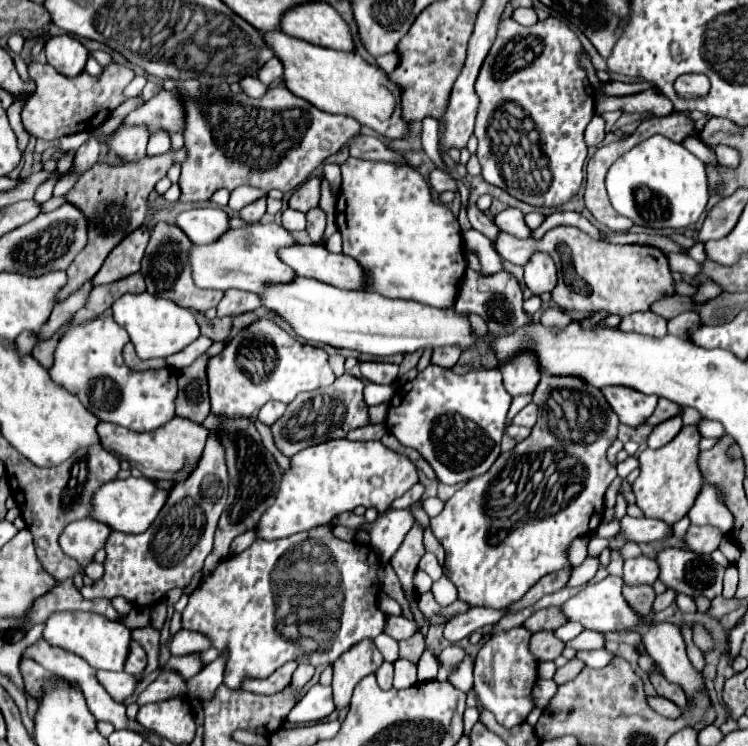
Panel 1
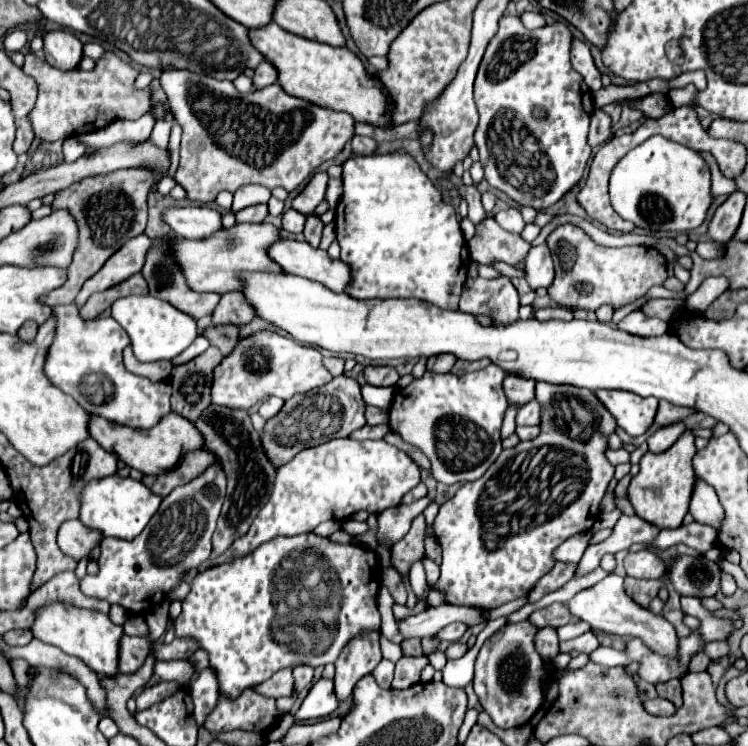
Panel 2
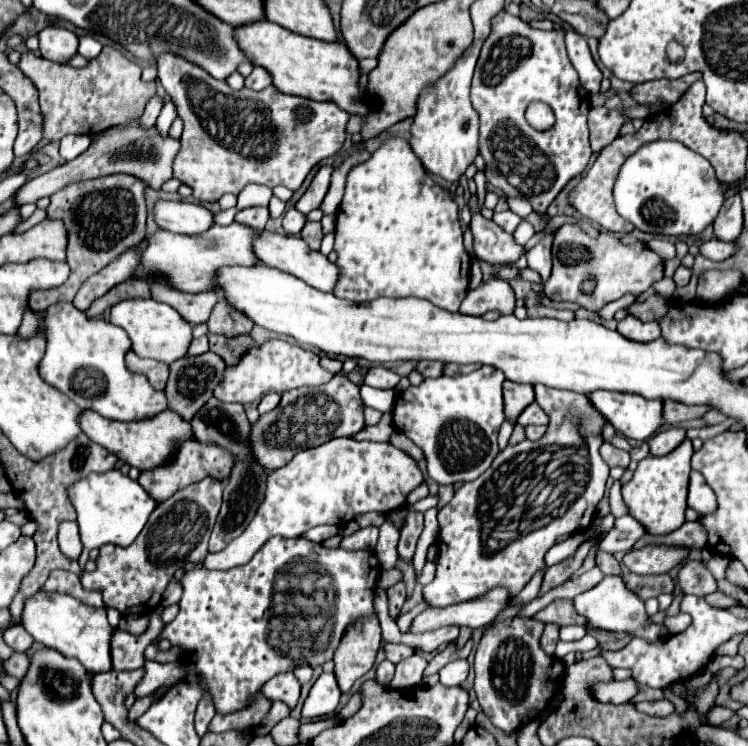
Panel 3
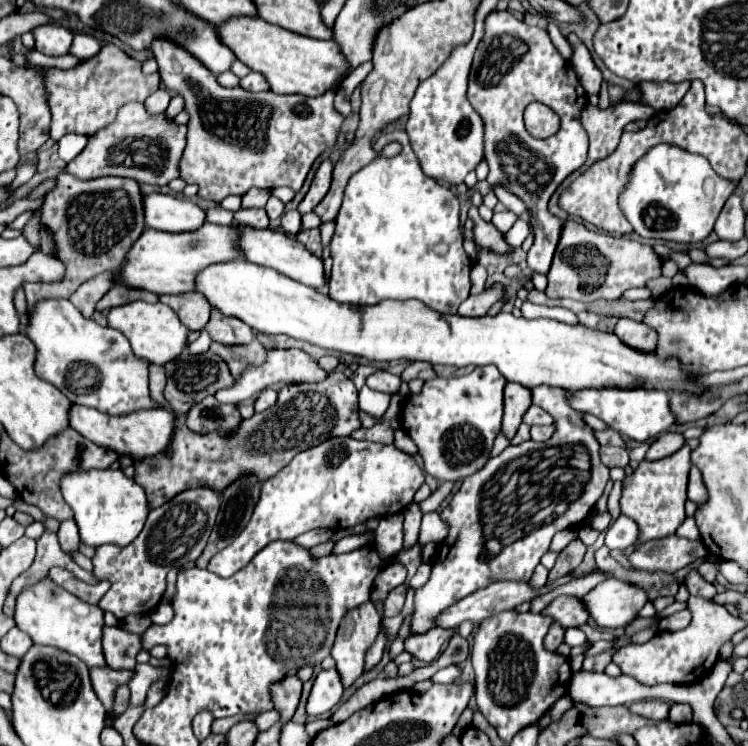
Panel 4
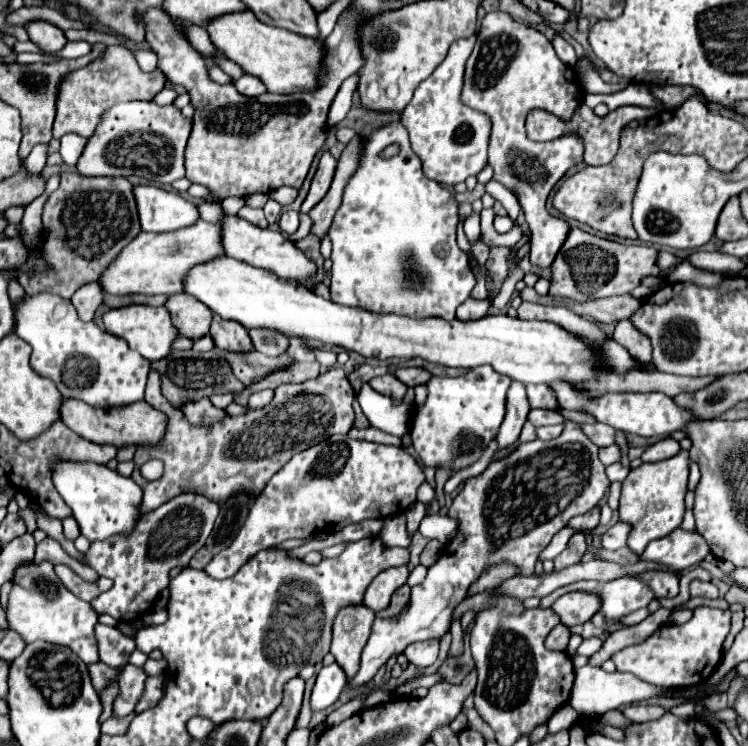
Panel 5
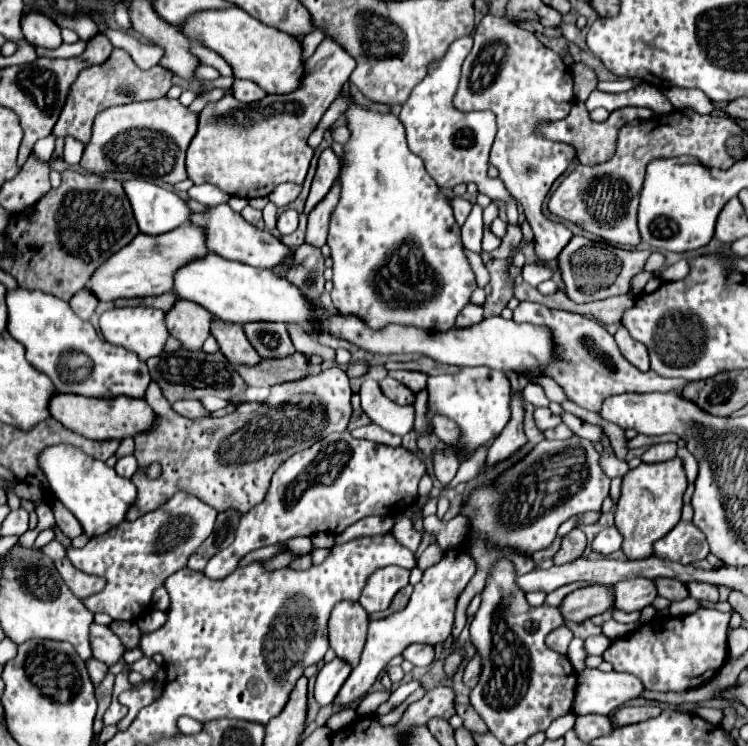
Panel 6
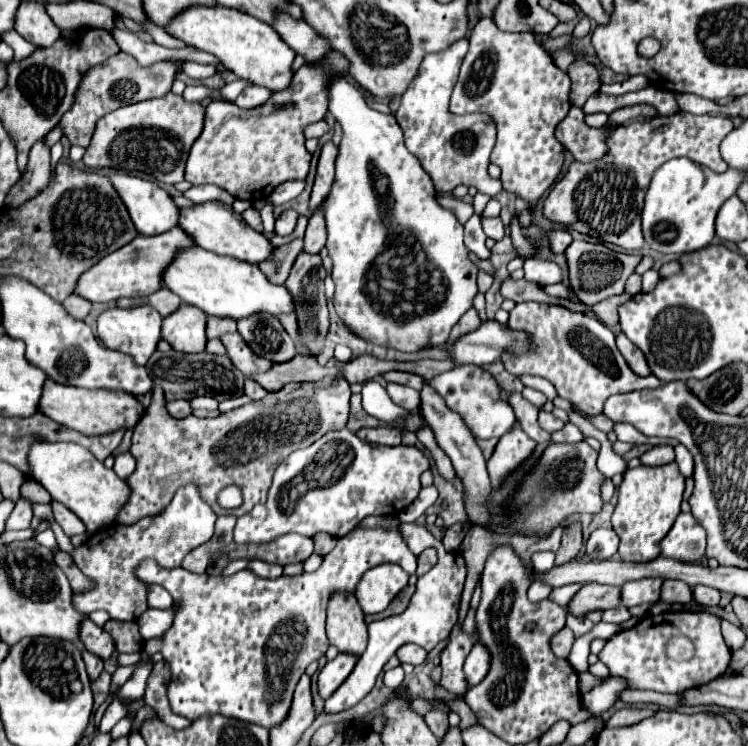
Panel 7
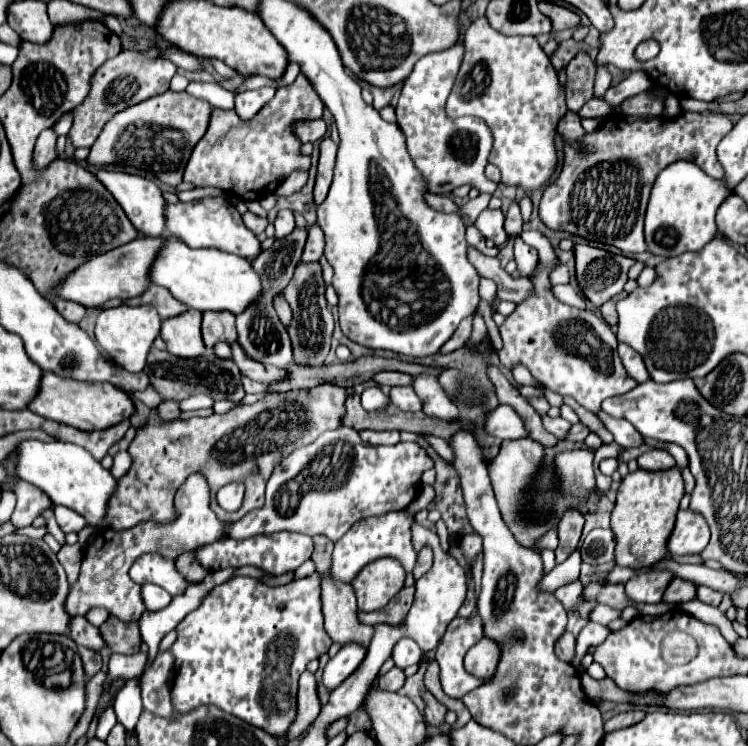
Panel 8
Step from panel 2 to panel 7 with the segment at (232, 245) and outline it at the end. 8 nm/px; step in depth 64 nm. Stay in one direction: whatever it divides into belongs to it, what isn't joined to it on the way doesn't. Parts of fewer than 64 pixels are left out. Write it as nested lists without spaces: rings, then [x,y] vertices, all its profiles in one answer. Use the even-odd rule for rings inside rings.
[[[180,226],[158,234],[158,236],[144,236],[138,234],[130,244],[124,248],[104,256],[100,264],[90,268],[76,286],[76,294],[84,296],[90,302],[112,302],[118,298],[136,298],[136,296],[150,296],[152,292],[158,292],[166,288],[164,284],[164,272],[174,262],[176,254],[180,254],[186,248],[194,248],[194,238],[184,232]]]

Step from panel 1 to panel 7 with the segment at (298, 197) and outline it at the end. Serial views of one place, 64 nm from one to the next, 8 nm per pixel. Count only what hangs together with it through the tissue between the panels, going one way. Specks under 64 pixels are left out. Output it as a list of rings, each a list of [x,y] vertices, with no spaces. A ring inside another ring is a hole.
[[[326,142],[322,146],[322,154],[318,160],[318,172],[316,172],[316,180],[314,180],[314,188],[310,194],[310,210],[314,212],[328,196],[330,188],[332,188],[332,180],[334,180],[334,160],[336,160],[338,148],[334,146],[334,142]]]

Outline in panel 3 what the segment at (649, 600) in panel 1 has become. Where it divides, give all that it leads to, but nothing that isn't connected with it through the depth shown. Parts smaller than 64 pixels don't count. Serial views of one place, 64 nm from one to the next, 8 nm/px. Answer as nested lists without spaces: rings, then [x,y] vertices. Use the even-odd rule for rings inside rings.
[[[626,574],[622,578],[624,578],[626,588],[632,590],[642,600],[656,598],[664,590],[674,590],[674,580],[668,574],[664,574],[664,576],[636,576],[636,574]]]

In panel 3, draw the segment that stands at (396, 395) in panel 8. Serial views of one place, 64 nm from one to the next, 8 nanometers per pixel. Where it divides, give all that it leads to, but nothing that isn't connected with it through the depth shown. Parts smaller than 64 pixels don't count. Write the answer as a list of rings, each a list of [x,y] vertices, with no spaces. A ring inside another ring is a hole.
[[[376,366],[376,368],[370,368],[368,374],[366,374],[366,380],[364,380],[368,386],[372,388],[396,388],[396,384],[400,382],[400,376],[388,368],[382,368],[382,366]]]

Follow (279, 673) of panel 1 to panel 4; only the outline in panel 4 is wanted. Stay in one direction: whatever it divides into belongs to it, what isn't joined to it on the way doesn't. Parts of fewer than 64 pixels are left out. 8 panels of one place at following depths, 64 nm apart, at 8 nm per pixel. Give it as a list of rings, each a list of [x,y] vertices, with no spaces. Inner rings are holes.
[[[284,676],[276,684],[272,684],[270,696],[272,696],[276,710],[280,710],[284,722],[288,722],[292,718],[292,714],[296,712],[300,692],[302,692],[302,682],[296,676]]]

